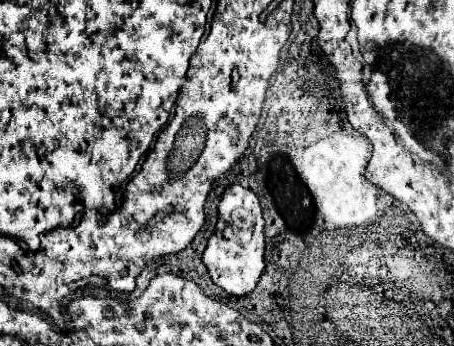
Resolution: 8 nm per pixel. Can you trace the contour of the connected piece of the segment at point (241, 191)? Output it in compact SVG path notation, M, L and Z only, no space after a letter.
M239 183L229 185L219 201L217 219L219 221L215 225L215 231L207 241L207 249L203 251L203 265L207 267L213 283L219 285L223 291L237 297L247 295L255 289L265 269L265 263L263 263L265 221L263 221L257 195L251 189L241 187Z

